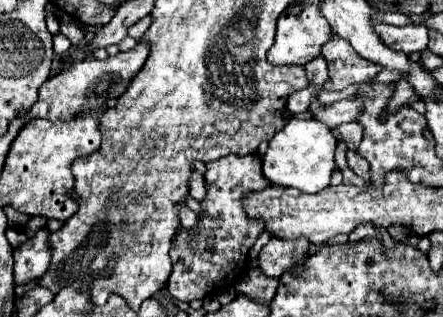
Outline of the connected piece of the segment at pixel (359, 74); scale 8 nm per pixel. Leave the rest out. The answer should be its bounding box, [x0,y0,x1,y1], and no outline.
[321,36,379,90]

